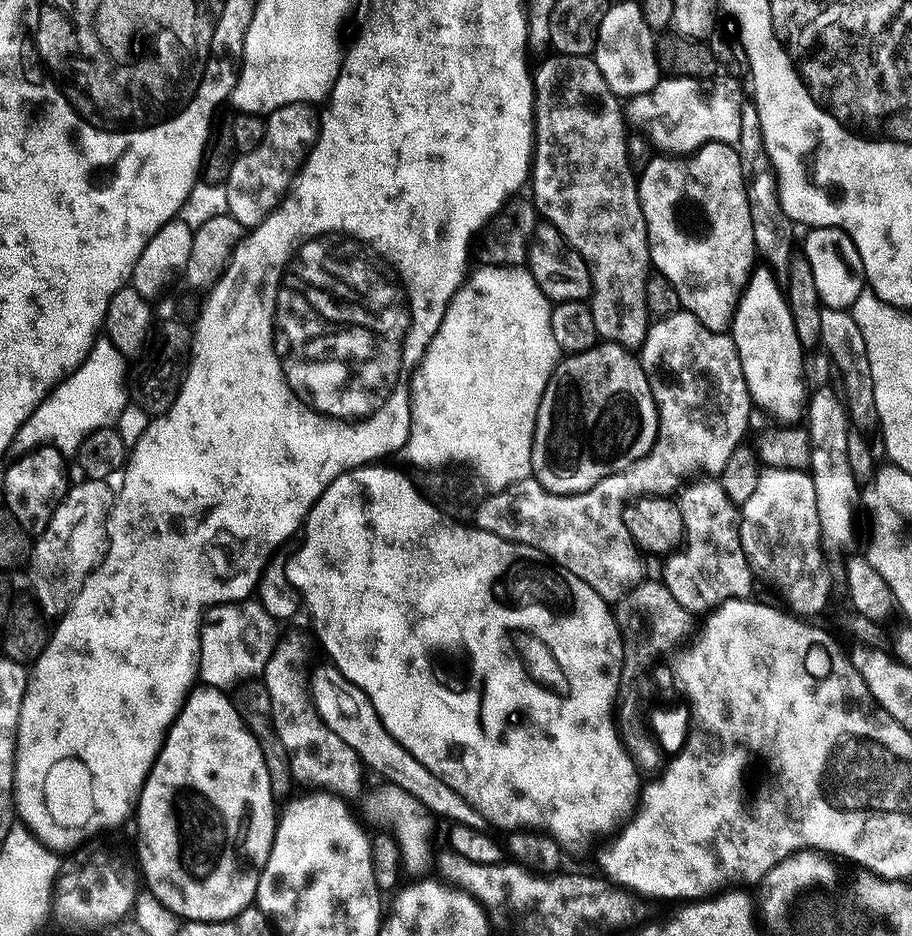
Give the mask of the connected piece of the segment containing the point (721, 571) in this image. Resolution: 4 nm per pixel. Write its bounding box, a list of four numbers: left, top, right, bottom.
[662,478,754,614]

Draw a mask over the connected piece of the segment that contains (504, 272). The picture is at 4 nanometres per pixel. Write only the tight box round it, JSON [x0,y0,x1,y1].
[406,266,562,490]

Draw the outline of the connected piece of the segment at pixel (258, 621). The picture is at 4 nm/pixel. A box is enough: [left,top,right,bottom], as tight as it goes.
[199,599,280,690]

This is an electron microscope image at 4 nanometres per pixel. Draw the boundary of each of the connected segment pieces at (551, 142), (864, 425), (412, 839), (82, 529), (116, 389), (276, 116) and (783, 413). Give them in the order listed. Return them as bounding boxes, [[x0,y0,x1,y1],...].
[[530,55,650,350],[820,307,876,429],[363,782,437,878],[28,478,115,618],[10,334,130,457],[223,103,319,230],[730,266,810,425]]

